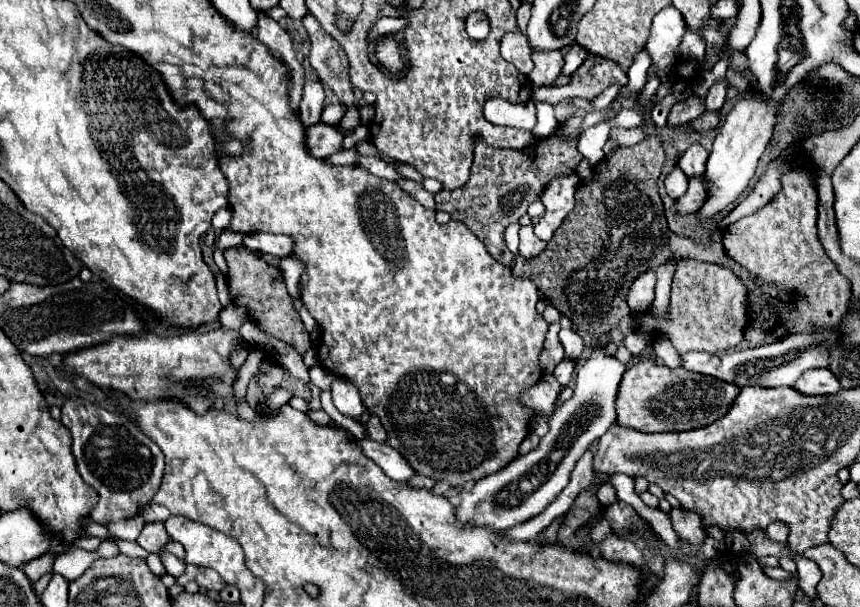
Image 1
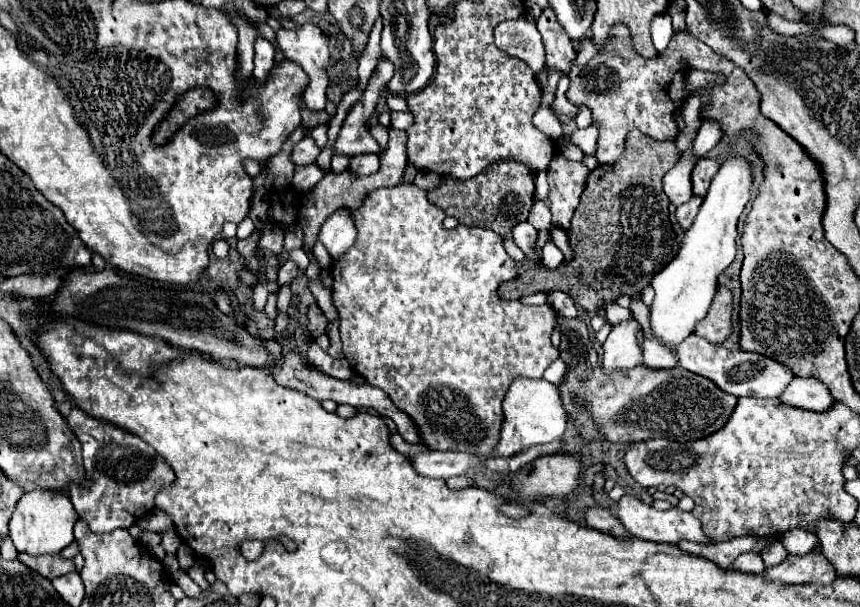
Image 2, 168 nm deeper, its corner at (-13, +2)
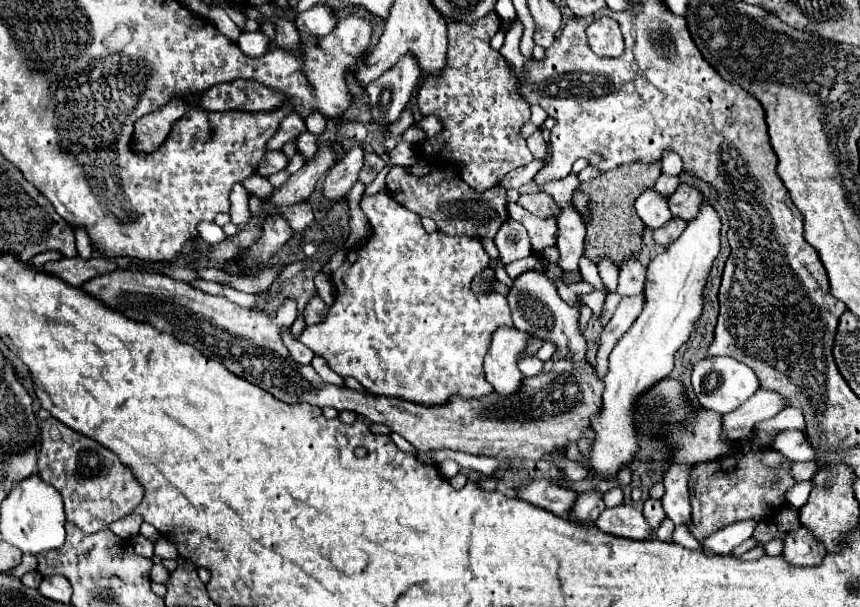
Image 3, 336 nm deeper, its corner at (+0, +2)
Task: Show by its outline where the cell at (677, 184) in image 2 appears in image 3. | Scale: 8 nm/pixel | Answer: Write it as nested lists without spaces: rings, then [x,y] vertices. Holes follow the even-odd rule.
[[[646,190],[646,192],[638,198],[638,202],[636,202],[636,212],[638,212],[640,220],[644,222],[644,226],[646,226],[646,228],[652,228],[652,230],[662,228],[662,226],[672,218],[672,214],[670,214],[670,210],[668,210],[668,200],[662,198],[662,196],[658,196],[658,194],[652,192],[652,190]]]

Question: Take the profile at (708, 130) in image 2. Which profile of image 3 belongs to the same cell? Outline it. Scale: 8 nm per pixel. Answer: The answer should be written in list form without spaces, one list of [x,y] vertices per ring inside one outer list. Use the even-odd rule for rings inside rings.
[[[660,176],[658,180],[656,180],[656,184],[652,186],[652,190],[656,192],[656,194],[662,194],[664,198],[670,198],[672,194],[674,194],[674,190],[678,188],[678,178],[668,178],[668,176]]]

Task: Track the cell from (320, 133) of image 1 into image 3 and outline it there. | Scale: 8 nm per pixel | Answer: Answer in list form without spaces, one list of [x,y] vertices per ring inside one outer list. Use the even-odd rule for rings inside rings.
[[[266,152],[266,156],[258,162],[258,166],[256,166],[256,174],[260,174],[260,176],[270,176],[270,174],[274,174],[274,172],[280,172],[280,170],[284,170],[286,168],[286,164],[288,164],[288,158],[282,154],[282,152]]]

